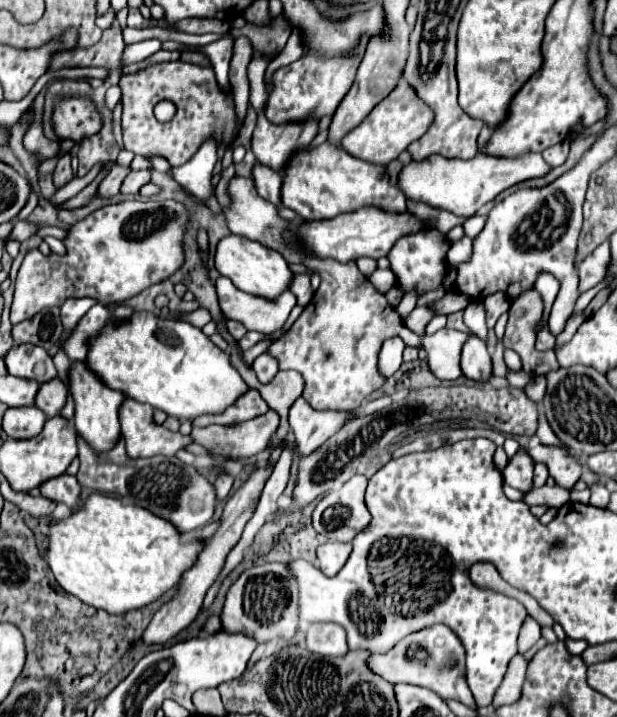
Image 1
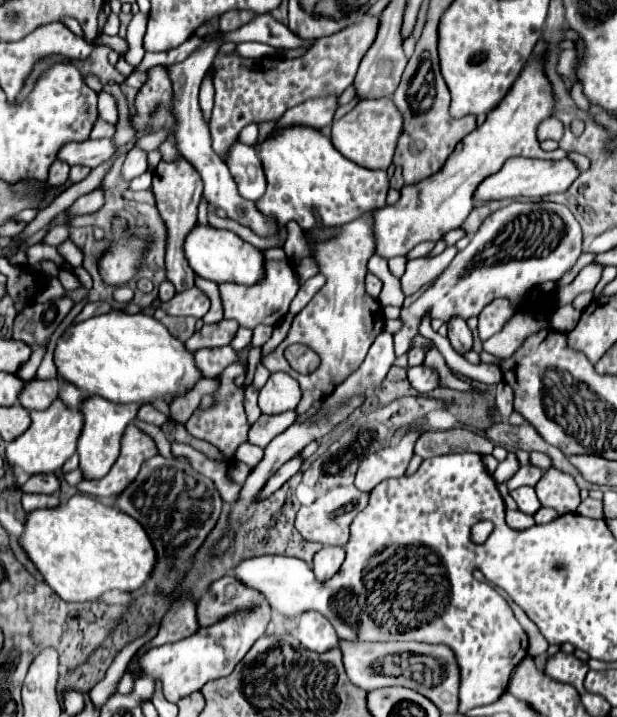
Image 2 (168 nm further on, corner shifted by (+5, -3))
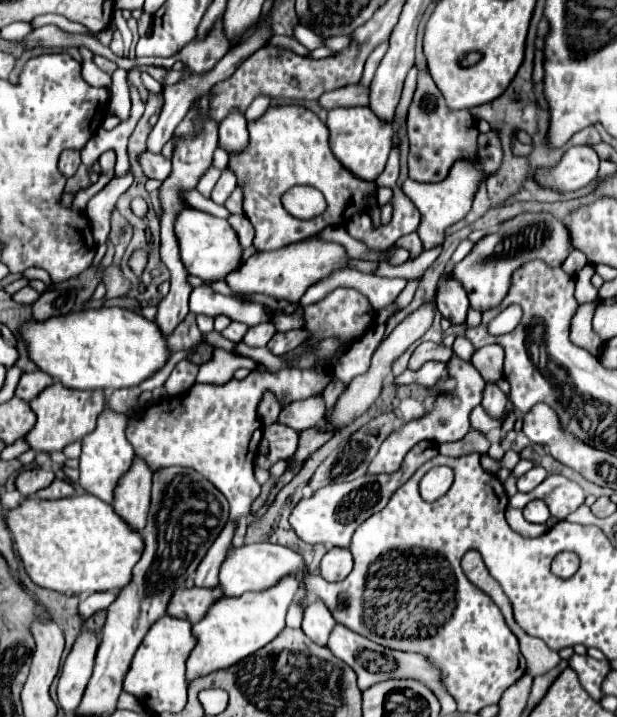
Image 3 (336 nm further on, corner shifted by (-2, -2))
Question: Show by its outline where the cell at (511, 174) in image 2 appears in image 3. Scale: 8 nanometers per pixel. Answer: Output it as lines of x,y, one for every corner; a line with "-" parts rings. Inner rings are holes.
573,146
549,172
547,168
539,168
535,172
535,182
559,194
575,192
597,178
599,164
599,156
591,146

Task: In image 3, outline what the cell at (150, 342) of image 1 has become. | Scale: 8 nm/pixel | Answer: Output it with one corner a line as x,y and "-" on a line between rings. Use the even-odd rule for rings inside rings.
97,308
49,318
47,322
27,322
21,328
33,362
75,390
119,390
135,388
159,372
169,356
169,344
155,322
123,308

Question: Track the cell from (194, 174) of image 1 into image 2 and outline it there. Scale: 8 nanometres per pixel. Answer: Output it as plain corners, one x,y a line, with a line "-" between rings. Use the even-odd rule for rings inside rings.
206,75
202,81
202,87
200,87
200,107
202,107
206,121
210,121
212,105
214,105
214,87
212,87
212,77

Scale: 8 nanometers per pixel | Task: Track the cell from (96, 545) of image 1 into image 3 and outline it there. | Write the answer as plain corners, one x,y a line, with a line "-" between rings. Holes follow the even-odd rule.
81,494
61,500
39,500
29,496
21,506
9,510
7,514
7,528
13,534
15,548
25,564
29,578
49,590
57,592
105,592
105,590
121,590
133,578
133,566
139,562
143,554
143,538
141,532
131,530
127,522
123,522
111,504
95,498
93,494

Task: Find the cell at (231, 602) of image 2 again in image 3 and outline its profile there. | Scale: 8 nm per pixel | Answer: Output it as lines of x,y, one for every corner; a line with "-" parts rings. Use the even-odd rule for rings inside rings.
219,586
191,588
191,590
181,588
181,590
175,590
175,594
167,606
167,614
195,624
207,614
207,610
213,606
213,602
217,602
223,596
225,594
223,594
223,590
219,590

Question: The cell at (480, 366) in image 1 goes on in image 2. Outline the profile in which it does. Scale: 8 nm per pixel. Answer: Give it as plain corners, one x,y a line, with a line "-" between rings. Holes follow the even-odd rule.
452,317
448,321
448,339
458,353
472,349
472,333
462,317

